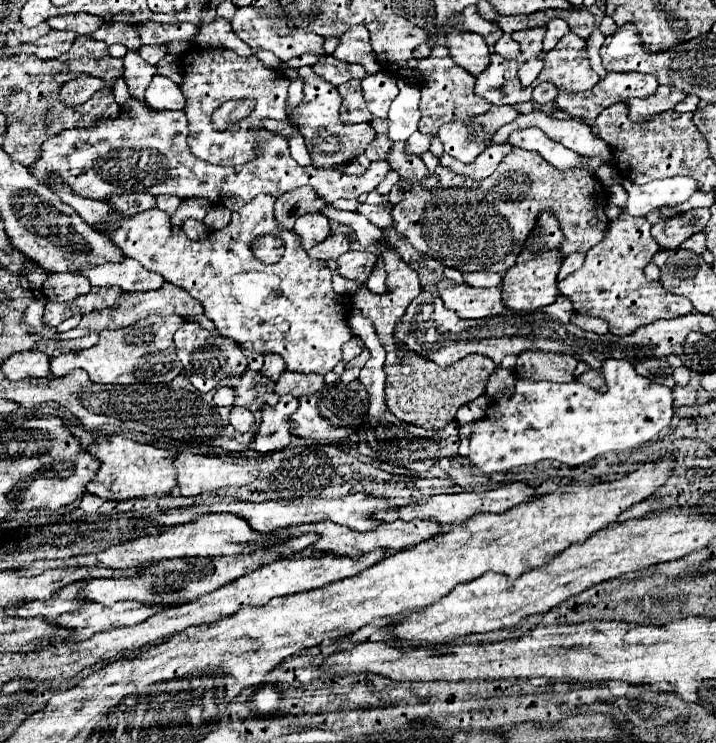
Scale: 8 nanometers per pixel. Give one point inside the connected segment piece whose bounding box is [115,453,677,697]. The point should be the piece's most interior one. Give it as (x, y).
(245, 646)

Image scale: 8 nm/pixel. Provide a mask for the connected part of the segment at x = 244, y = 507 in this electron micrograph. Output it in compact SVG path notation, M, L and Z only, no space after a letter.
M355 493L355 495L345 495L339 499L309 499L309 501L265 501L265 503L243 503L237 499L217 499L211 497L207 501L199 501L195 507L189 507L185 511L169 511L157 517L159 525L179 525L181 521L185 521L191 515L201 515L201 513L235 513L241 515L243 519L249 519L249 525L255 531L261 533L273 533L285 527L293 527L293 525L301 525L301 523L315 523L315 521L333 521L339 525L347 525L351 529L357 531L375 531L383 521L377 521L373 515L377 511L391 511L395 509L395 505L385 499L385 497L375 497L369 493Z

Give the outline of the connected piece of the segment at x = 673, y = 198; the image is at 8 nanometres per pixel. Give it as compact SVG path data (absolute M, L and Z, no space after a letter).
M689 175L657 179L645 185L637 185L629 179L623 179L623 187L629 195L625 211L635 217L645 217L655 209L677 207L685 203L697 191L697 181L691 179Z

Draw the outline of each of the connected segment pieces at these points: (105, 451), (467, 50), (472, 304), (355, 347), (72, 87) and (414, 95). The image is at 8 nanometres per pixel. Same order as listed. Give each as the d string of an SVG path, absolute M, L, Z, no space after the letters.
M111 435L95 441L87 447L87 451L101 461L95 477L87 483L87 493L97 495L107 501L127 501L135 497L149 495L167 495L175 485L177 477L173 471L173 457L165 449L157 449L153 445L141 445L121 435Z
M445 27L445 39L451 59L469 71L471 75L479 75L489 65L489 49L481 35L463 33L457 27Z
M443 279L437 283L437 291L445 307L453 309L463 319L481 319L503 313L499 287L477 289L471 285L459 285L449 279Z
M353 337L349 343L343 345L343 357L341 357L341 361L343 361L343 363L349 363L355 355L359 355L359 351L361 351L361 347L359 347L357 339Z
M81 73L79 77L63 83L59 87L59 99L65 103L65 105L81 105L85 101L89 101L95 93L99 91L105 91L105 81L93 77L93 75L87 75L87 73Z
M399 79L399 95L391 103L389 109L389 139L391 141L407 141L419 123L419 91L411 83Z

